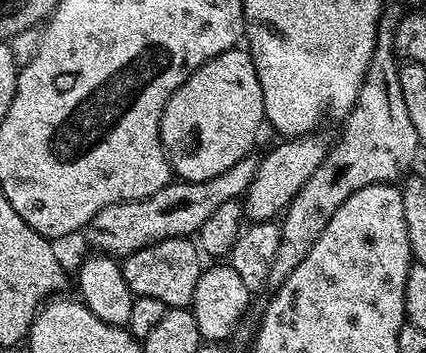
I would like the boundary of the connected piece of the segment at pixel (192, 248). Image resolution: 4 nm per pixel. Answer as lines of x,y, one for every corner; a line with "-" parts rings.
188,237
156,241
121,261
123,279
127,279
127,287
131,287
134,297
159,299
159,303
170,309
188,309
192,306
195,283
199,283
202,268
202,254

